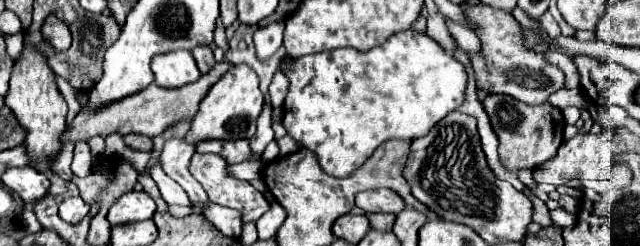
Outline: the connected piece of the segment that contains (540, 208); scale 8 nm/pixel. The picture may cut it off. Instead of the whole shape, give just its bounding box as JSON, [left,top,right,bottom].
[524,189,552,227]

